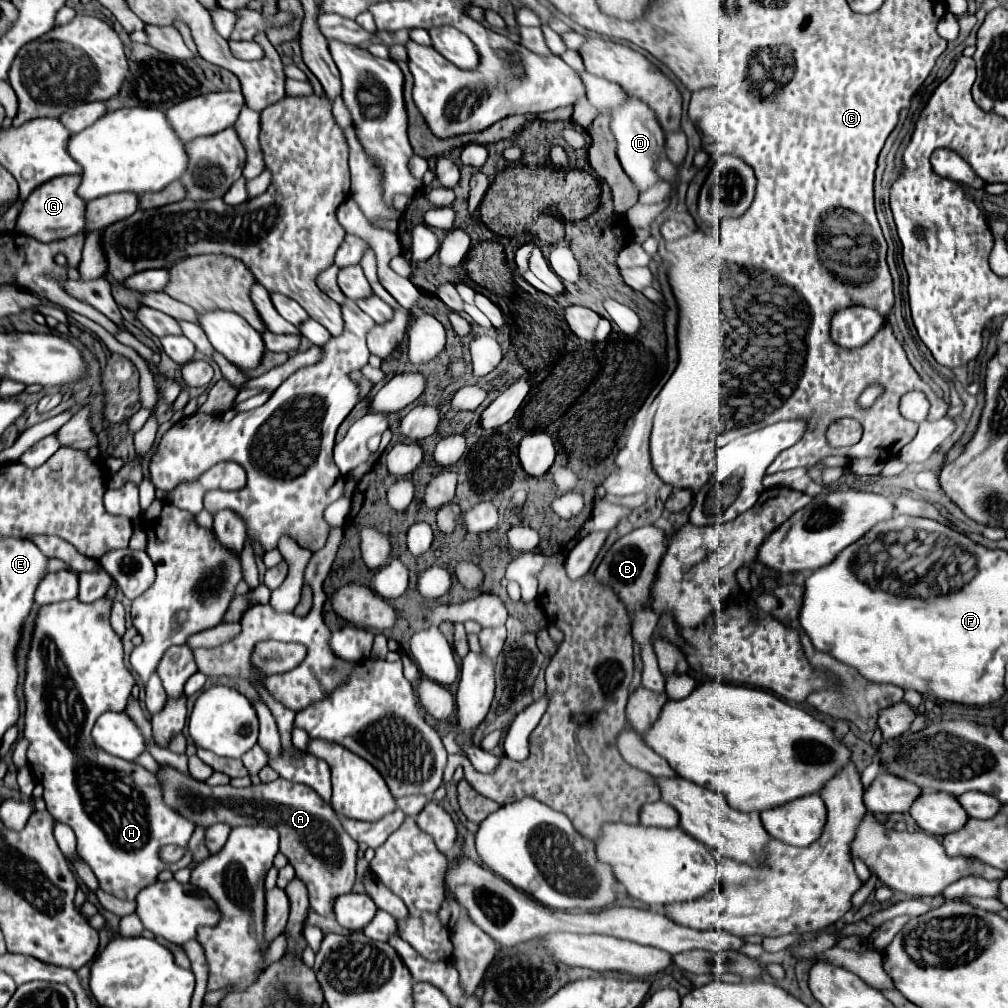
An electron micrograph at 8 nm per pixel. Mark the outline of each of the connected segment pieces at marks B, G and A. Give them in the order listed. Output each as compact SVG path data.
M646 525L646 527L638 527L630 533L626 533L624 537L620 537L610 549L608 553L604 555L602 563L598 565L596 569L596 581L604 587L610 587L620 599L622 603L628 607L630 615L634 617L634 641L638 641L642 645L642 661L644 661L644 673L642 673L642 685L654 693L664 693L664 685L666 685L666 679L664 675L660 673L658 669L658 663L656 663L656 655L654 655L654 649L652 649L652 643L650 643L650 637L652 637L652 631L658 623L658 617L650 611L644 609L644 603L648 599L648 593L650 593L650 587L652 587L652 581L656 577L656 569L658 569L658 563L662 559L662 553L666 549L666 537L660 529L656 529L654 525Z
M66 175L66 177L54 177L36 187L22 205L16 229L42 243L66 239L86 231L86 201L80 199L76 193L78 181L80 175Z
M162 765L164 771L158 773L162 781L166 803L180 815L196 825L210 827L214 823L238 825L270 825L280 833L280 853L284 853L290 865L296 869L298 879L304 881L310 907L328 917L334 913L334 899L352 893L356 883L356 841L340 827L340 821L330 805L326 805L318 793L301 783L288 783L276 779L272 783L250 785L246 789L236 789L232 785L210 787L202 781L184 777L176 769Z

